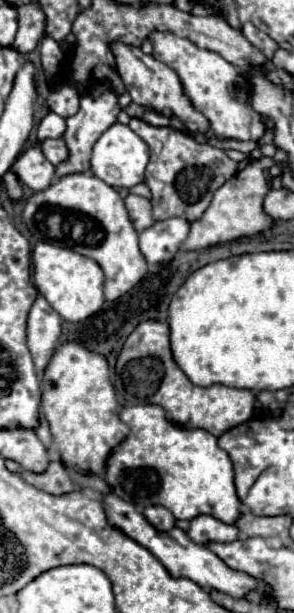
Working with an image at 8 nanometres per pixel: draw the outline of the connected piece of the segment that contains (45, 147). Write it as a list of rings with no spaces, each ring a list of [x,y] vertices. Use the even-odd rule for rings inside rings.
[[[43,139],[43,141],[37,141],[37,145],[53,165],[67,159],[67,147],[63,139]]]

